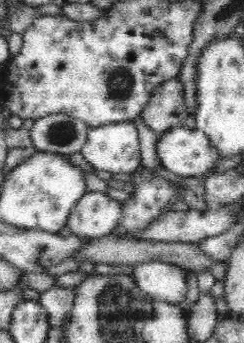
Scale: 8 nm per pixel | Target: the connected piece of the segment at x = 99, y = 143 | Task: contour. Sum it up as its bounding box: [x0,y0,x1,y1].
[81,120,142,174]

